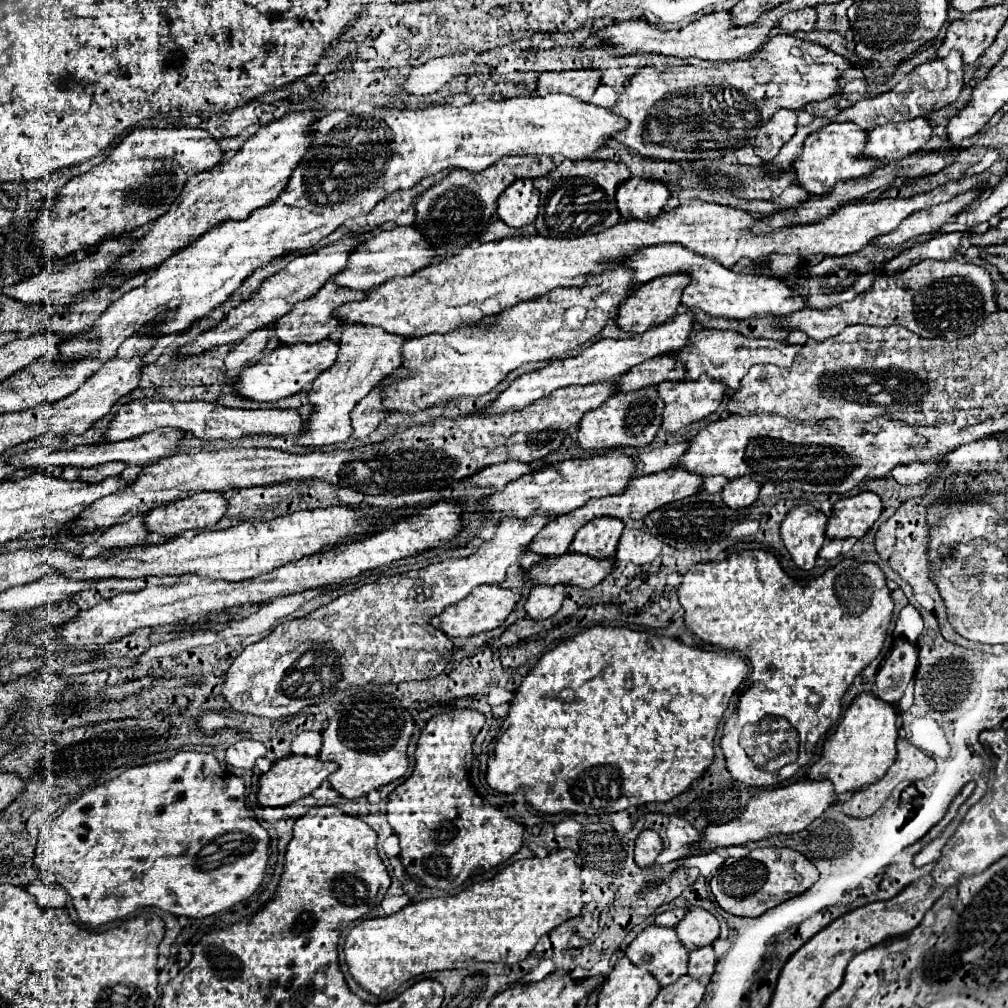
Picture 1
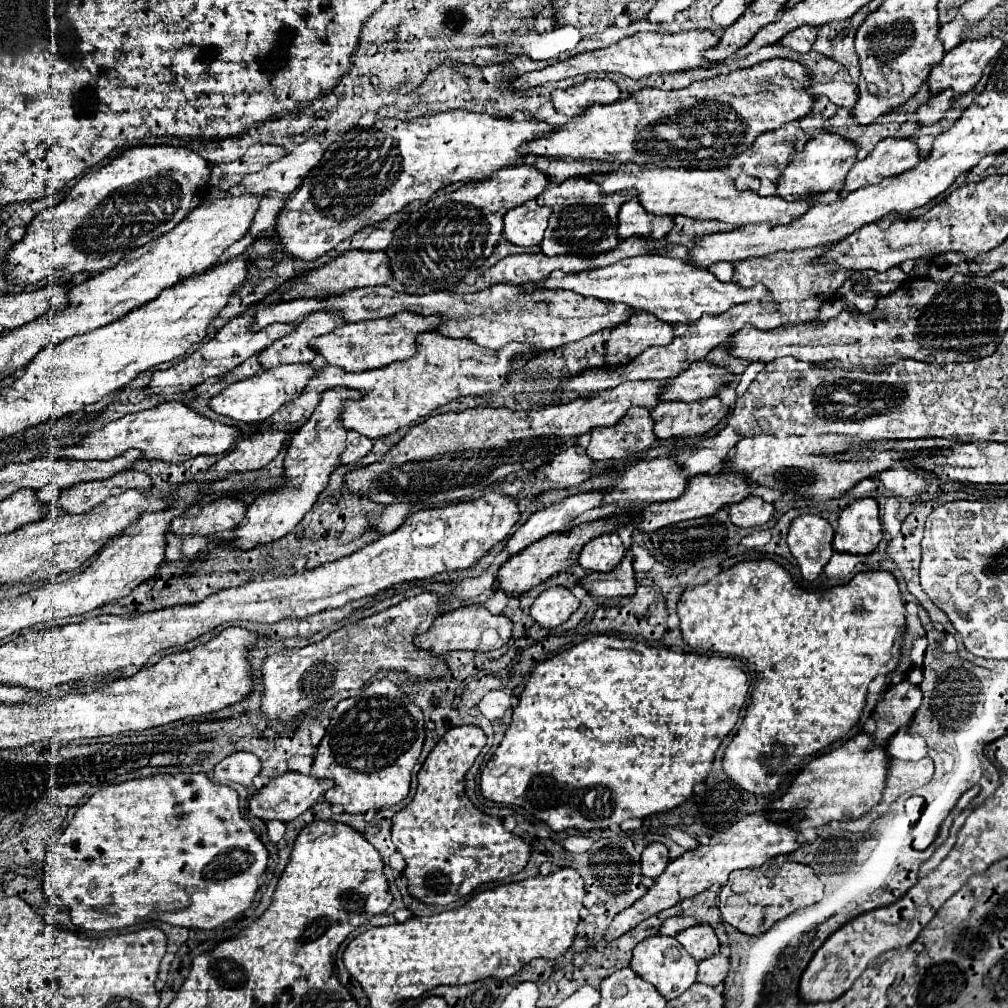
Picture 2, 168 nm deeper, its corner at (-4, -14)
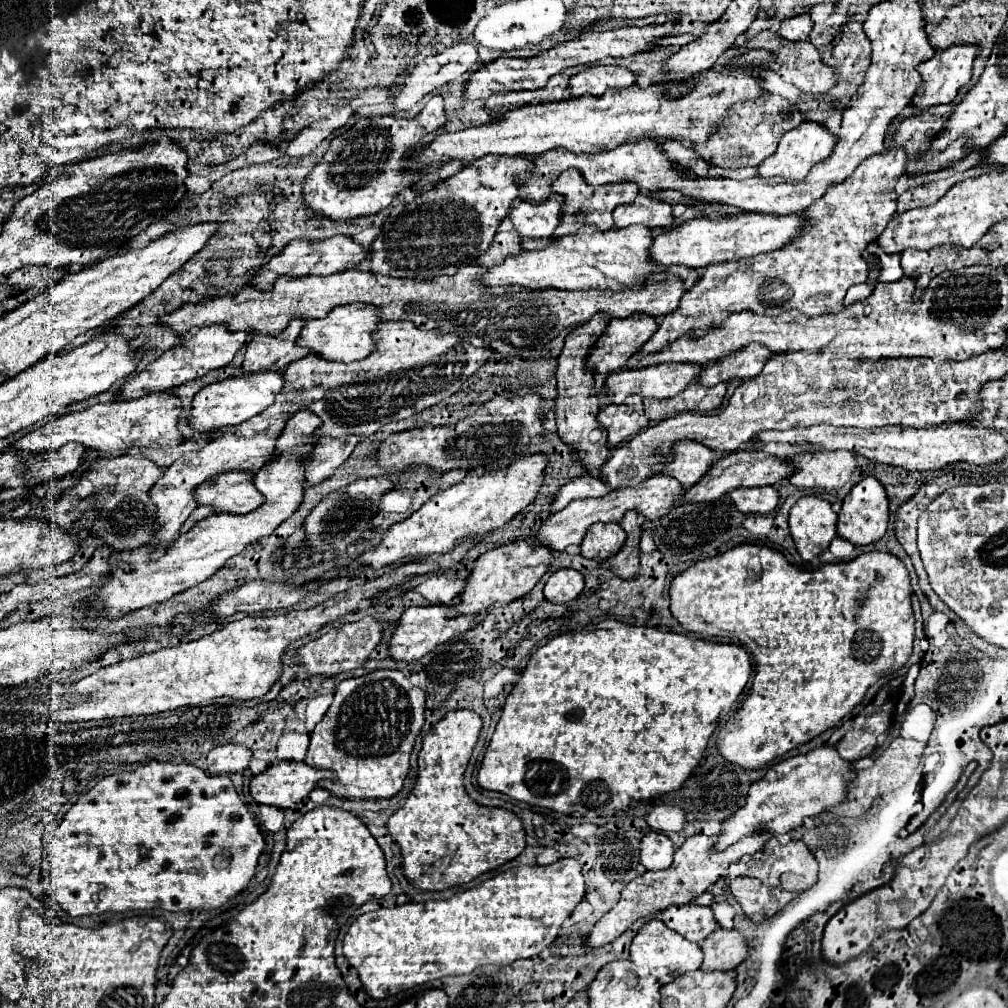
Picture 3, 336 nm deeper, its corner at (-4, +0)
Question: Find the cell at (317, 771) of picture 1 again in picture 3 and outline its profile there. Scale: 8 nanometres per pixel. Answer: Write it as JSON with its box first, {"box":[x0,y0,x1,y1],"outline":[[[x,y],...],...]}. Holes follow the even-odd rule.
{"box":[250,761,332,809],"outline":[[[280,761],[252,777],[250,795],[256,803],[288,809],[308,797],[308,793],[318,787],[320,779],[328,777],[332,777],[328,769],[312,769],[298,761]]]}

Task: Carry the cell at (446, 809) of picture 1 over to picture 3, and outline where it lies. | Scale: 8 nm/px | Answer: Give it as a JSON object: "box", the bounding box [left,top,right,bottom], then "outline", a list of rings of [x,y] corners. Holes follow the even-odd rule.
{"box":[388,711,526,891],"outline":[[[450,711],[432,727],[418,753],[416,785],[404,807],[388,819],[388,831],[402,849],[404,875],[416,889],[442,891],[460,887],[512,861],[526,847],[522,821],[512,811],[484,807],[464,789],[464,771],[480,731],[482,717],[474,711]]]}

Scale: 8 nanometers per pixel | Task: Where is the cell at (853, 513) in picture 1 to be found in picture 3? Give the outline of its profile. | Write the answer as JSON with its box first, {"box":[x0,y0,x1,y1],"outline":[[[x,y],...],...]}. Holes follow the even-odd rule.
{"box":[838,477,888,545],"outline":[[[874,477],[862,479],[844,497],[842,509],[838,513],[838,535],[854,545],[870,545],[882,539],[888,527],[888,497],[882,483]]]}

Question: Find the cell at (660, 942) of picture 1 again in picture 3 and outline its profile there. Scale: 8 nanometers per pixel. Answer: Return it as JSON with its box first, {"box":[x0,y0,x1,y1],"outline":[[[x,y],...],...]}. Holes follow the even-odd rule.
{"box":[630,919,702,985],"outline":[[[652,919],[652,921],[644,923],[640,927],[640,931],[636,933],[636,937],[632,941],[632,947],[630,947],[630,959],[636,965],[648,967],[650,973],[654,977],[658,977],[658,981],[662,985],[666,985],[686,971],[696,971],[702,965],[702,949],[696,943],[680,937],[676,931],[668,929],[660,919]]]}

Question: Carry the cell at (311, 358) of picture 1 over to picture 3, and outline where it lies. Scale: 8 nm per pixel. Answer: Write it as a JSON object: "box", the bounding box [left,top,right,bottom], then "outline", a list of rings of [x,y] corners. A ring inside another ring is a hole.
{"box":[188,371,284,431],"outline":[[[260,371],[260,373],[248,373],[240,377],[228,377],[216,383],[210,383],[202,387],[194,401],[192,401],[192,411],[188,415],[188,423],[196,431],[218,431],[226,425],[238,425],[258,413],[262,413],[268,405],[272,405],[274,397],[280,393],[284,387],[284,377],[282,371]]]}

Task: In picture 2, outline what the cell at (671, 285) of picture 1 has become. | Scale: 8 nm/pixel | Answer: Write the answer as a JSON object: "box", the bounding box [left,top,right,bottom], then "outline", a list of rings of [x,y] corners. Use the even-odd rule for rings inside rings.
{"box":[606,311,674,367],"outline":[[[636,311],[628,323],[612,329],[606,341],[606,367],[628,365],[636,355],[652,345],[668,345],[674,339],[672,325],[652,319],[646,311]]]}

